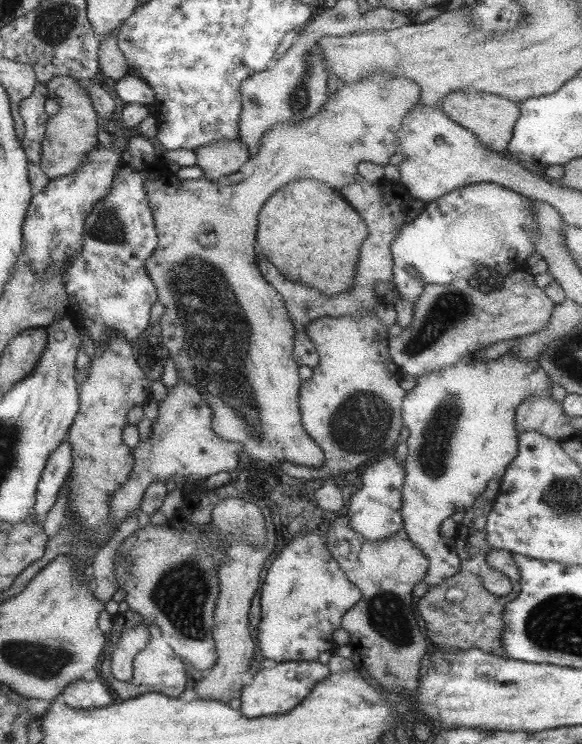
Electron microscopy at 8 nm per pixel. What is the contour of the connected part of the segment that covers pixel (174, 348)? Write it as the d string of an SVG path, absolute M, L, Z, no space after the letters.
M382 72L380 74L368 74L357 82L339 83L335 91L328 93L325 104L315 116L303 119L301 122L280 122L272 126L272 129L268 130L263 135L263 138L260 138L256 155L250 157L253 166L255 166L253 173L234 185L210 181L203 178L203 176L195 180L179 179L169 171L164 172L160 177L149 179L144 184L144 192L149 205L148 209L152 214L155 235L157 235L157 247L145 261L145 271L147 271L147 276L155 287L157 302L163 306L163 313L159 318L162 344L167 348L169 357L173 359L177 378L181 378L194 386L212 410L211 426L214 433L223 440L242 445L243 451L253 459L265 461L270 465L290 462L291 464L306 467L316 467L323 462L323 451L311 440L311 437L303 430L300 423L298 407L300 380L297 372L298 365L292 359L294 328L288 319L283 300L261 276L257 266L255 266L255 254L257 254L258 249L255 247L256 241L254 237L260 206L263 206L263 203L277 189L289 184L291 181L299 180L300 178L316 178L338 192L354 181L353 176L357 173L357 165L360 162L372 162L384 167L395 160L396 138L398 137L402 120L408 111L418 104L418 100L419 86L414 82L398 75L382 74Z

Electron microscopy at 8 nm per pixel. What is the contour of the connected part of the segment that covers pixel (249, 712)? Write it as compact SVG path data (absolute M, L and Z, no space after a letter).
M285 661L265 664L252 676L251 683L242 687L239 713L244 718L259 718L287 714L303 701L310 688L329 673L327 665L315 661Z

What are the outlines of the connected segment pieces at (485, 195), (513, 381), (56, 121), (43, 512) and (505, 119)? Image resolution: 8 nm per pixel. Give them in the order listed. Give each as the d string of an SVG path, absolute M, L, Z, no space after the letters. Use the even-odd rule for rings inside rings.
M478 182L450 190L447 194L429 201L425 205L425 210L416 213L399 228L399 235L395 236L390 247L393 262L392 284L403 300L415 304L415 300L419 298L421 290L426 285L448 285L462 268L476 271L481 266L492 269L494 280L497 281L511 271L519 270L523 266L525 268L527 259L535 252L533 249L535 236L537 230L528 199L524 199L511 189L493 182ZM411 270L417 272L419 277L414 277Z
M504 353L487 362L475 361L473 354L461 358L453 366L443 367L433 373L419 376L415 385L406 391L400 413L407 427L404 483L401 489L401 532L409 542L426 556L428 565L421 579L427 586L435 586L458 572L459 557L451 540L441 536L440 524L444 518L457 512L468 513L475 497L489 480L499 479L517 452L514 429L515 407L524 398L547 395L545 372L535 361L519 361L514 354Z
M59 75L51 77L44 85L49 98L58 104L58 110L48 117L44 128L38 164L41 172L51 181L75 174L76 170L84 166L88 153L98 146L96 134L100 124L87 91L77 79Z
M67 438L48 456L35 491L32 518L42 522L57 498L57 492L72 467L72 454Z
M462 89L446 94L440 109L455 124L462 126L471 134L475 134L475 138L486 145L487 150L499 152L505 152L506 144L511 138L513 125L520 116L518 103L494 94L471 89Z

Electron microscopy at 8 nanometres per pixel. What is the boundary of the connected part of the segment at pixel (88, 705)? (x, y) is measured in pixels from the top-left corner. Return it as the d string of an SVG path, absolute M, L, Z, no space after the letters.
M79 678L63 686L60 693L67 707L73 710L93 710L113 702L109 691L100 678L89 681Z

